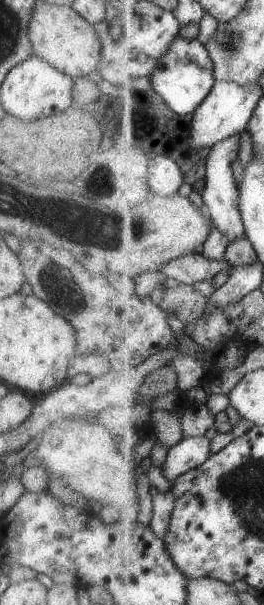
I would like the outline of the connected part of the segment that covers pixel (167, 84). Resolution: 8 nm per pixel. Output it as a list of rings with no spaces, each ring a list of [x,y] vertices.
[[[178,34],[158,59],[145,85],[161,93],[176,113],[193,114],[213,91],[216,82],[215,65],[209,49],[197,38],[187,39]]]

